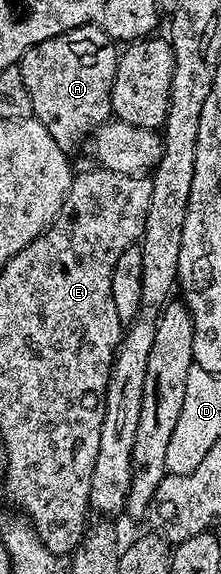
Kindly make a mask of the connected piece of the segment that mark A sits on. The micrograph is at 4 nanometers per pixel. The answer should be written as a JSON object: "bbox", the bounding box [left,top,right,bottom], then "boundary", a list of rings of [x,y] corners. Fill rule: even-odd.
{"bbox":[21,27,118,153],"boundary":[[[76,27],[35,45],[21,59],[21,76],[31,97],[33,118],[49,130],[66,153],[73,153],[98,127],[110,122],[111,89],[118,58],[118,44],[103,29]]]}

